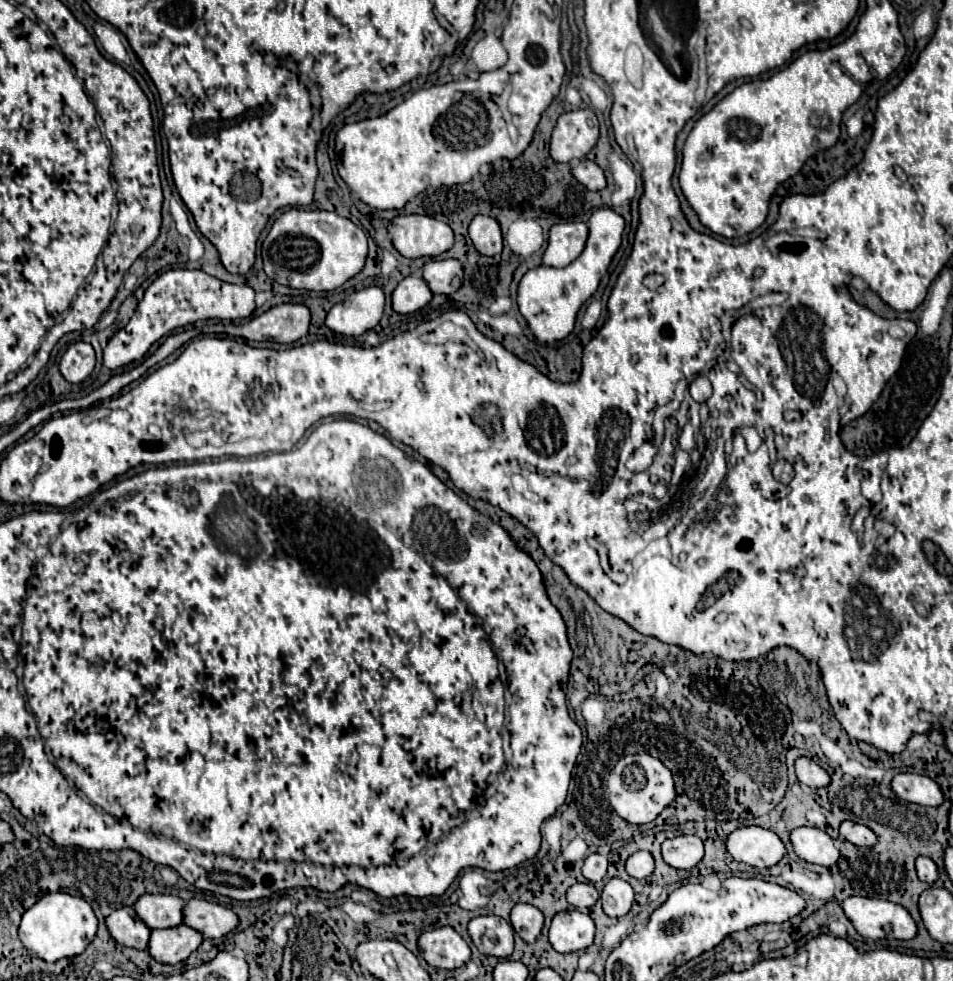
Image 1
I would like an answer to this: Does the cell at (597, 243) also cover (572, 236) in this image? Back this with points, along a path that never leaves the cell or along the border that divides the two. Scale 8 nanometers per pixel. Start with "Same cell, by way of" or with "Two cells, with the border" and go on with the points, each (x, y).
Two cells, with the border (542, 264), (554, 268), (563, 268), (573, 263), (583, 253), (583, 249), (587, 244), (589, 236), (589, 226), (587, 223)

